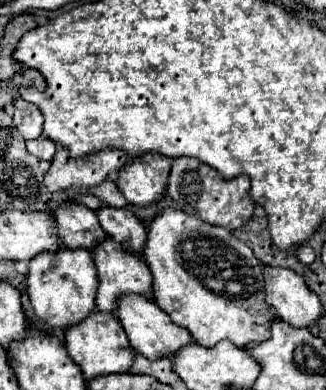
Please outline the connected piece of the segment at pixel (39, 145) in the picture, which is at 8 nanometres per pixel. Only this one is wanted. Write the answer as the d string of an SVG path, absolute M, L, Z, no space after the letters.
M38 138L38 140L28 140L26 148L30 150L30 154L34 154L38 160L52 160L56 146L52 140L48 138Z

